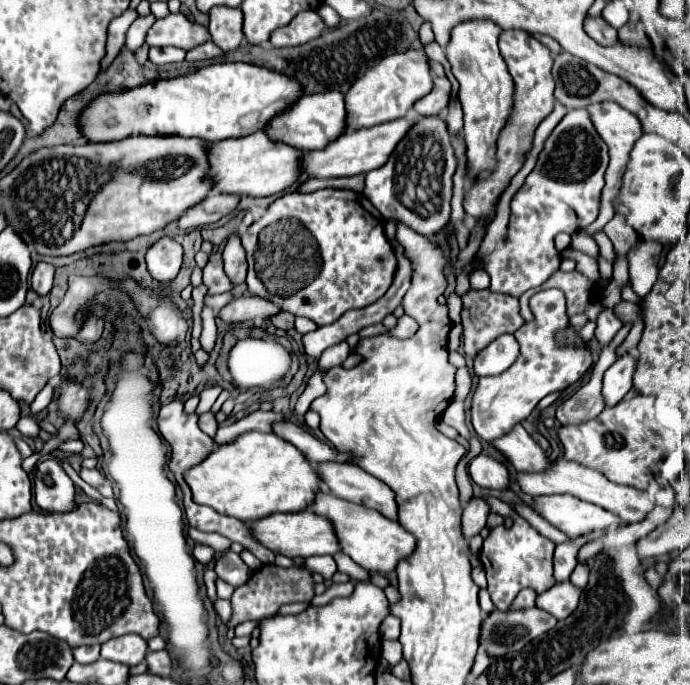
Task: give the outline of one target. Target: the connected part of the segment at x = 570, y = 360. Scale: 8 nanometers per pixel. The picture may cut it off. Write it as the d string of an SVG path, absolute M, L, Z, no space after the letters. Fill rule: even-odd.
M545 289L531 297L531 311L535 319L525 323L517 333L521 345L519 359L501 375L481 377L471 403L471 425L479 437L485 441L495 441L497 437L509 433L509 429L521 423L537 407L537 403L553 393L563 391L583 377L591 367L591 353L583 347L561 347L557 343L557 331L569 327L569 317L565 313L565 295L559 289Z

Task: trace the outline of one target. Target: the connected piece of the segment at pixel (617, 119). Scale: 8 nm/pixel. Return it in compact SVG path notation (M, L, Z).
M601 101L601 103L593 103L587 107L589 115L591 115L591 121L597 129L597 133L603 137L603 141L607 143L609 147L609 167L607 167L607 173L605 173L605 187L603 187L603 193L601 193L601 211L599 211L599 217L593 225L587 227L587 233L593 235L595 231L603 229L605 223L615 215L613 211L613 201L617 199L619 195L619 189L621 189L621 177L625 173L625 167L629 163L629 153L637 141L637 137L641 137L641 123L637 121L637 117L633 113L629 113L627 109L623 109L621 105L617 105L615 101Z

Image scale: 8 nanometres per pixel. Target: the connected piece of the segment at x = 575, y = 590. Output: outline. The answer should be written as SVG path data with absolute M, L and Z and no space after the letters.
M563 581L537 595L537 607L549 611L557 619L565 619L577 609L581 593L581 587L575 587L571 581Z

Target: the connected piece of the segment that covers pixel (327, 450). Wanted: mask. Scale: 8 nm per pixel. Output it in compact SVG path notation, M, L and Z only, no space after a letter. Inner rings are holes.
M291 421L277 423L275 433L283 439L289 439L289 443L293 443L307 457L307 461L311 465L319 465L319 463L327 463L327 461L331 461L331 463L351 463L353 461L351 453L331 449L331 445L327 445L325 441L317 439L315 435L297 427Z

